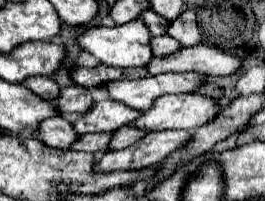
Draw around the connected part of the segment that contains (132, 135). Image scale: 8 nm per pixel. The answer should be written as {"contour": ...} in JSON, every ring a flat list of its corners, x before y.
{"contour":[[125,124,121,126,115,134,113,134,113,140,111,140,111,150,121,150,121,148,127,148,131,144,135,144,137,140,145,138,149,130,143,130,143,128,137,128,133,124]]}

